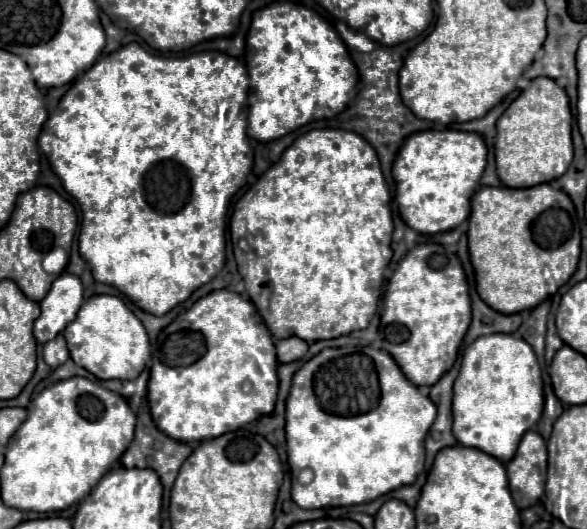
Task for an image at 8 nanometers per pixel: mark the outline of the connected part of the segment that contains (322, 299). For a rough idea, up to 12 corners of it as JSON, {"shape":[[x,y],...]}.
{"shape":[[297,138],[233,206],[275,338],[367,328],[391,252],[373,146]]}

